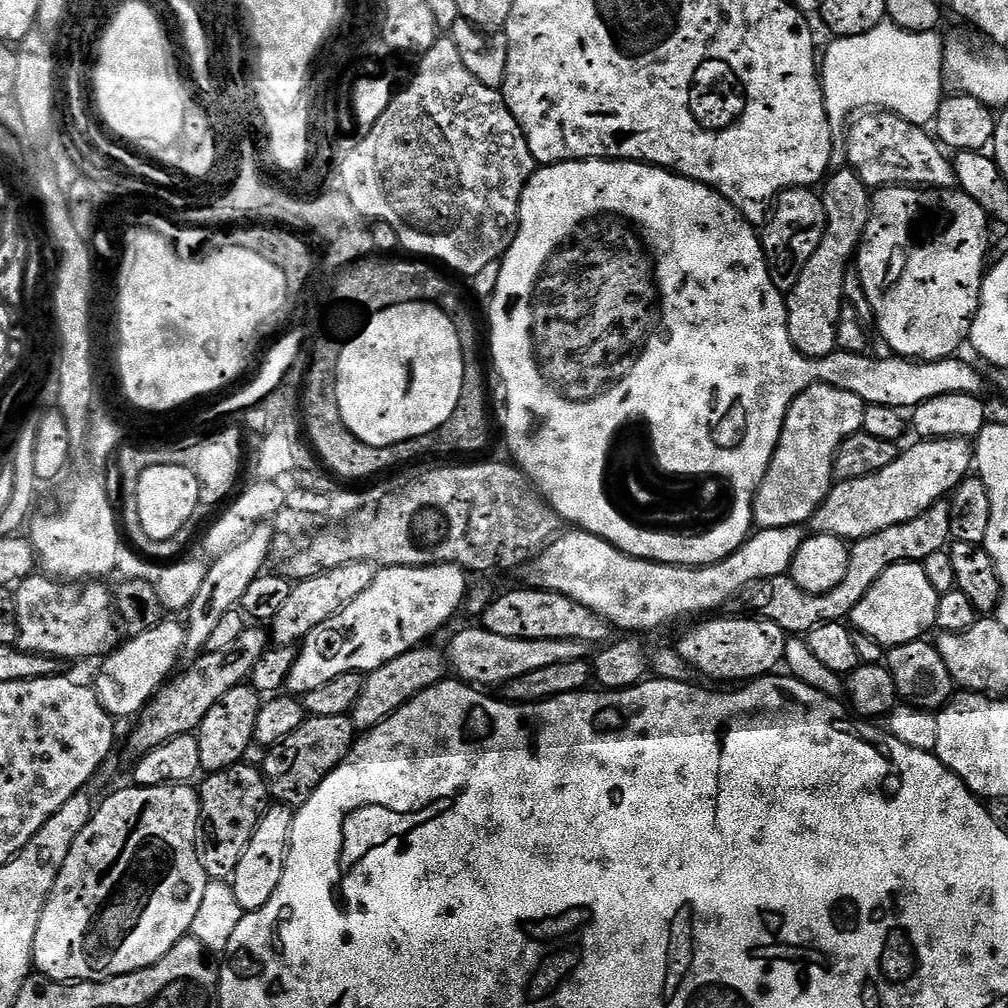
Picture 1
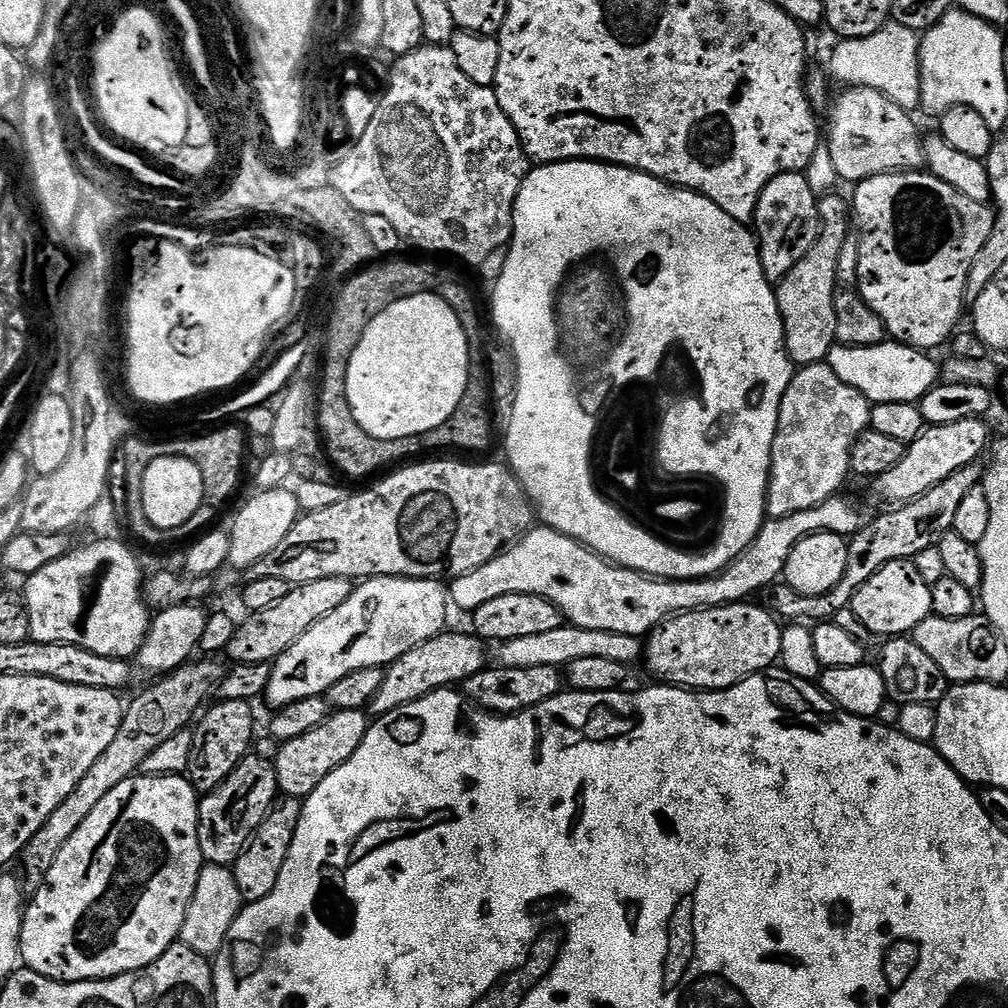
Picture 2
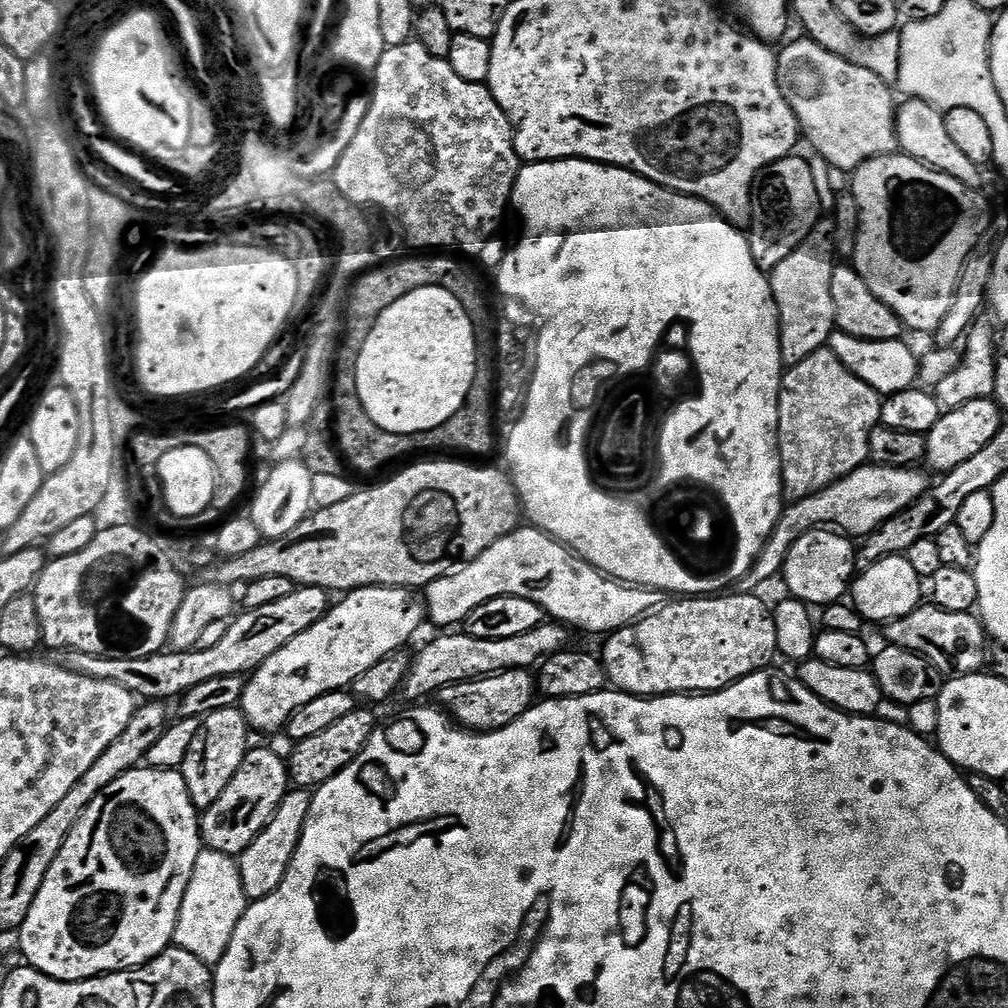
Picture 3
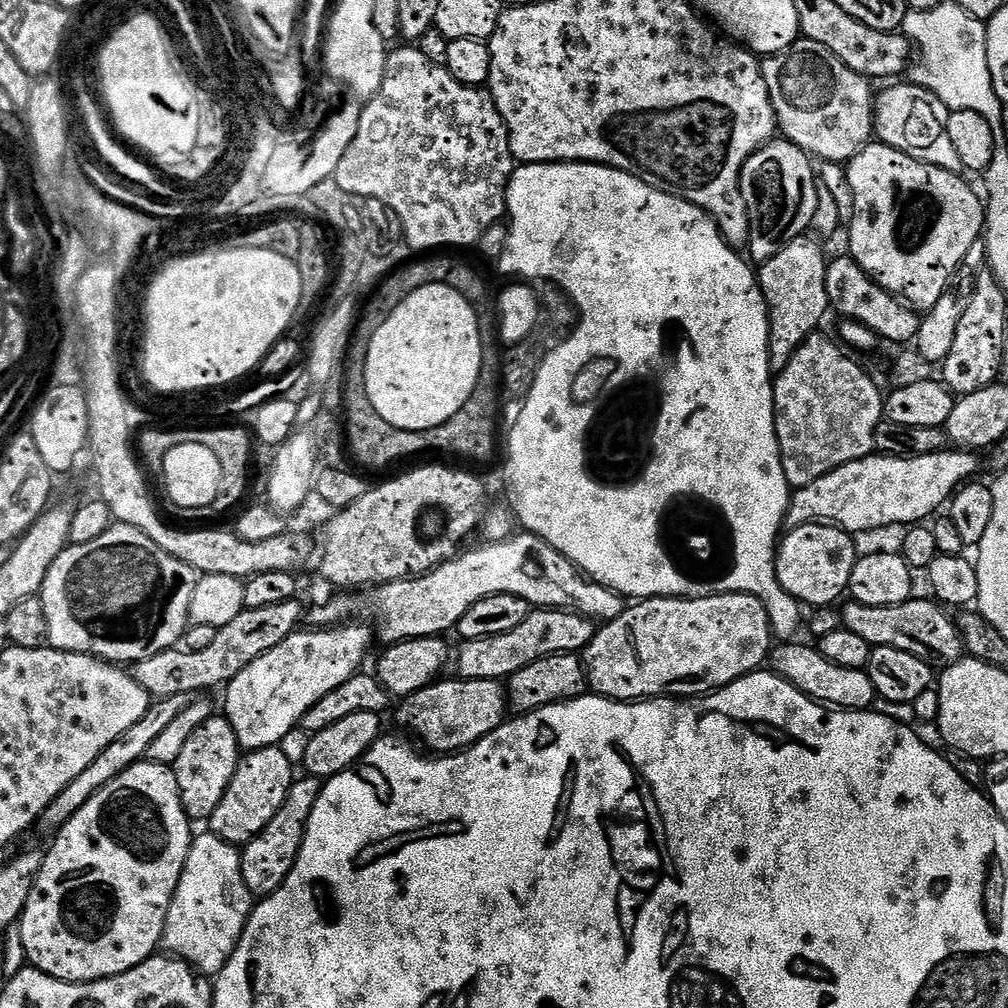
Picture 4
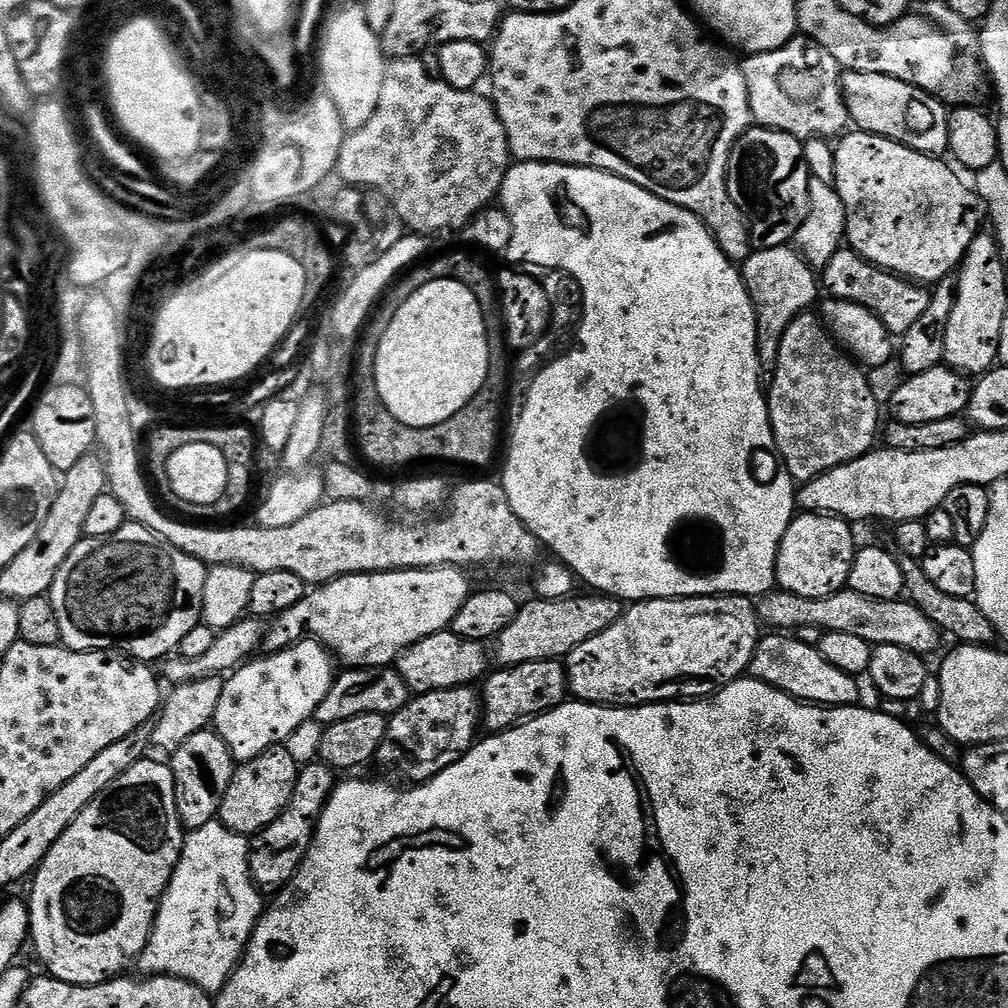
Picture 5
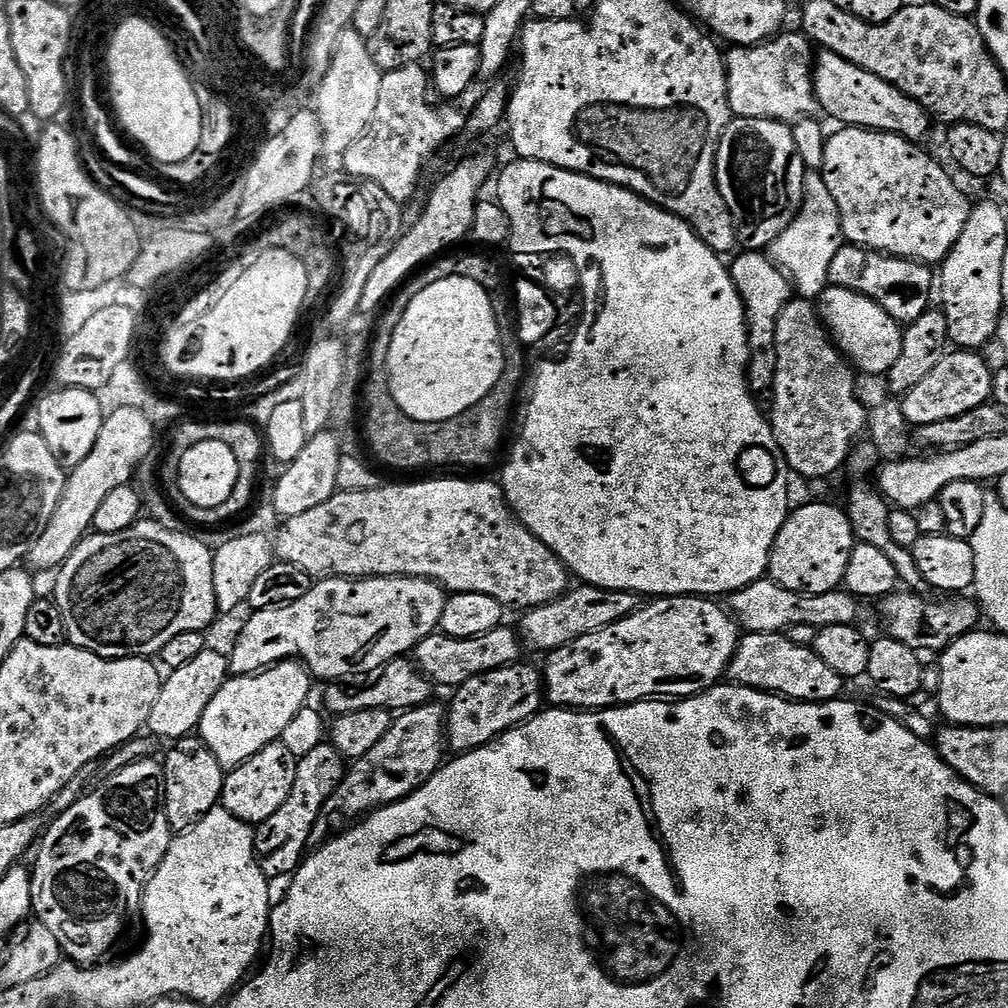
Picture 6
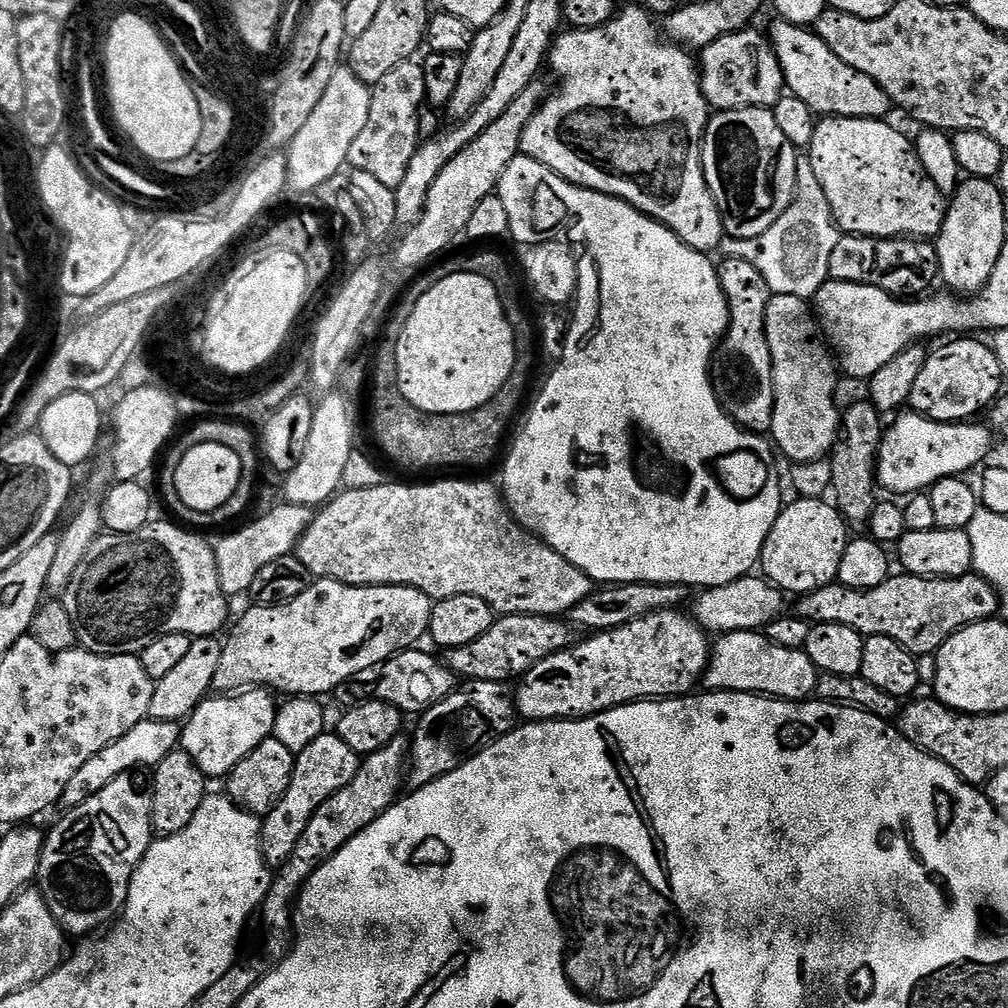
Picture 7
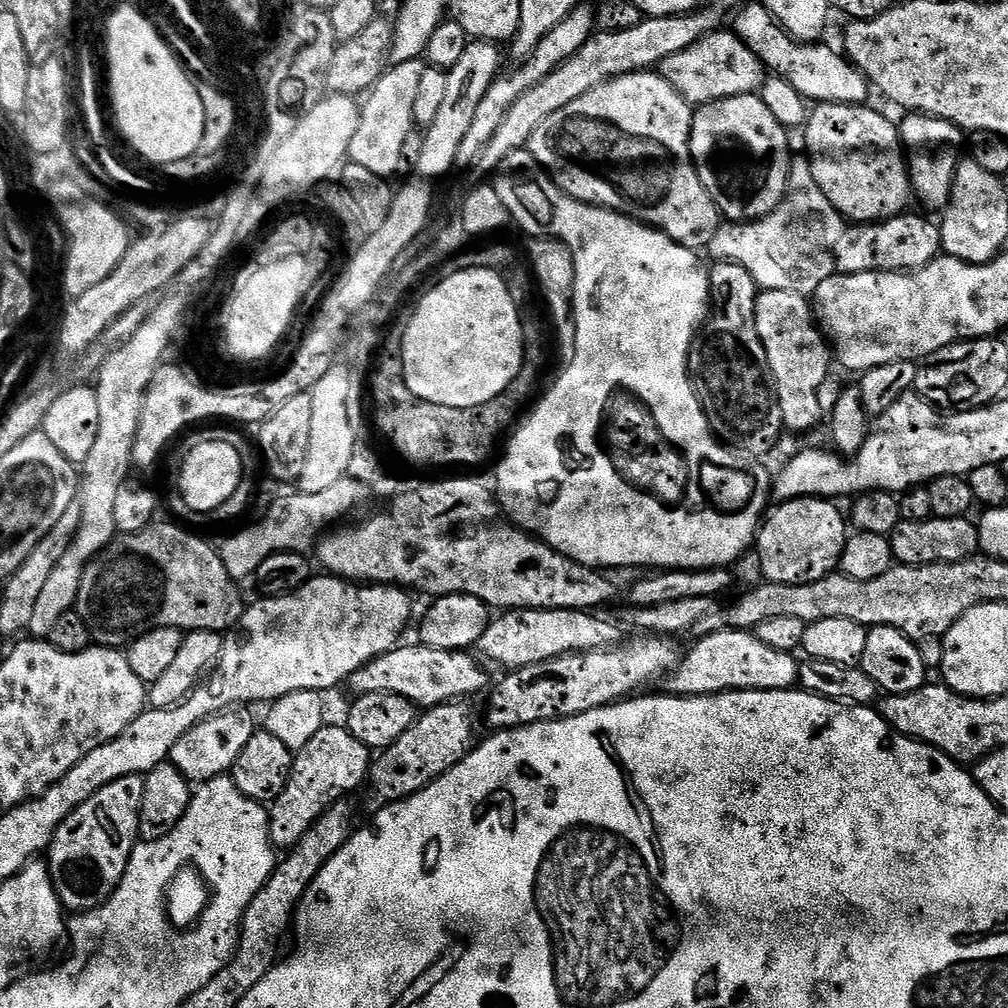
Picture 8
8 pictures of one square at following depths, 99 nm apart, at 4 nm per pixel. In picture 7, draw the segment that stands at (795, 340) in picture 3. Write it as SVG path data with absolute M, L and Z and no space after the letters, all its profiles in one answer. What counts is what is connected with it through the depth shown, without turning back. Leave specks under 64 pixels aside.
M738 257L721 259L718 264L720 285L728 299L728 329L712 353L710 375L720 405L742 428L768 434L774 418L774 378L772 355L766 338L766 306L770 291L757 267Z

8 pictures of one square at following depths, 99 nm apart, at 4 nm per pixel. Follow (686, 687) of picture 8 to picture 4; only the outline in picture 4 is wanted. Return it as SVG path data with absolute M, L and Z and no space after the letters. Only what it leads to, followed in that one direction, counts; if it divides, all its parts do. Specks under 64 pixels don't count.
M780 642L773 647L770 653L770 668L777 676L790 682L799 692L806 694L811 700L837 710L851 710L863 712L877 703L876 687L870 682L867 671L846 670L842 666L834 666L823 654L819 647L797 642Z

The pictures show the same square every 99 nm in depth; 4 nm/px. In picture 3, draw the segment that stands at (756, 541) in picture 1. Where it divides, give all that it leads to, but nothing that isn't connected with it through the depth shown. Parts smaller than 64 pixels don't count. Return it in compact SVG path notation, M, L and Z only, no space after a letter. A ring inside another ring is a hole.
M869 462L846 474L829 488L801 500L791 501L781 512L779 522L774 526L768 541L764 543L764 549L752 563L751 570L745 574L743 587L756 590L759 584L764 584L775 576L777 579L784 571L784 559L790 554L792 544L804 532L812 532L815 528L827 528L839 530L849 538L870 535L874 529L882 526L882 522L909 508L930 487L930 480L916 471L920 470L915 467L887 468L885 464ZM517 527L516 531L498 538L498 542L494 542L490 550L478 554L474 562L430 582L422 592L427 619L431 623L433 620L440 630L448 630L463 625L470 610L482 606L482 602L513 596L534 602L553 621L565 626L581 628L584 632L611 634L641 620L665 603L665 593L635 584L621 584L599 572L593 564L587 564L572 549L539 528L524 527Z

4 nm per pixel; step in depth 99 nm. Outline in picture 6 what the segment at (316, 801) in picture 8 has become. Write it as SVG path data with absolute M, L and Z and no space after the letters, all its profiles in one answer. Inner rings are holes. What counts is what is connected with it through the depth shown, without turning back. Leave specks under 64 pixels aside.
M323 742L314 747L304 757L296 761L294 786L290 790L290 798L266 818L266 822L255 825L256 864L265 876L291 877L302 863L305 855L304 847L312 840L312 827L318 822L318 814L322 806L334 794L334 790L344 780L346 761L337 748L331 743ZM304 852L304 853L303 853ZM301 855L301 856L300 856Z

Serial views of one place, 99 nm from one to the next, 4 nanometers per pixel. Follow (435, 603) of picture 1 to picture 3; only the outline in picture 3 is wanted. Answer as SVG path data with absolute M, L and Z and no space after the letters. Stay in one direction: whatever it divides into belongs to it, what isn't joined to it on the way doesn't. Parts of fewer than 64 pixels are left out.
M355 588L343 598L329 607L327 614L310 630L302 630L298 638L293 638L278 650L278 654L270 654L262 666L247 677L244 693L238 705L244 717L248 720L249 729L256 728L264 734L281 731L287 725L288 719L294 715L306 702L314 702L327 692L339 692L347 689L358 674L366 674L374 662L386 658L386 654L399 652L404 643L426 624L426 605L415 591L406 588Z

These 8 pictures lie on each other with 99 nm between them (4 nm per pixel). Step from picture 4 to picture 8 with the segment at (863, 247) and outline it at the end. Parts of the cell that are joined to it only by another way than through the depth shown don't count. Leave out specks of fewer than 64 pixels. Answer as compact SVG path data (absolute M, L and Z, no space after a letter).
M820 102L811 109L808 122L802 129L817 186L847 221L857 224L871 224L873 220L889 220L891 216L901 215L909 207L908 198L910 200L912 196L906 152L897 125L868 107Z

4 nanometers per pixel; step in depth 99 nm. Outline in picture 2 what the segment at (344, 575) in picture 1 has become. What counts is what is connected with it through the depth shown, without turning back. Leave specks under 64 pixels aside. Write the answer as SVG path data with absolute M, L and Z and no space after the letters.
M318 578L318 582L293 586L290 594L286 594L282 602L270 606L270 610L258 610L245 615L244 621L239 621L234 638L230 638L226 656L232 659L233 665L254 662L272 664L283 652L290 650L290 646L294 646L294 642L298 642L298 638L302 638L314 622L326 618L326 614L334 614L334 610L350 598L353 587L353 581L346 578Z

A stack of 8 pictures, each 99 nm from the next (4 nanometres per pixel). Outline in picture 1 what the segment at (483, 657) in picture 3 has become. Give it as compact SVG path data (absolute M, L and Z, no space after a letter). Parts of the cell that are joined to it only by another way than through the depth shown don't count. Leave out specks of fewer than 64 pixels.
M432 646L412 648L406 654L398 654L398 658L390 658L382 666L364 676L364 685L358 694L358 702L354 702L350 713L352 725L358 730L377 728L386 717L394 714L408 700L413 700L427 688L439 684L446 676L446 656L443 651Z

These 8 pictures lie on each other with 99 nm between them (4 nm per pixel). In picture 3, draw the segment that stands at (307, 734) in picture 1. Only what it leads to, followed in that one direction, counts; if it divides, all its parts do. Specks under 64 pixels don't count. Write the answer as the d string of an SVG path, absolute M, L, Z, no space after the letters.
M358 706L350 714L346 714L346 718L334 722L334 726L313 734L311 738L295 741L293 753L286 761L291 783L297 788L315 790L346 770L346 766L350 766L350 762L354 762L354 758L362 754L366 742L370 742L370 734L378 727L378 720L371 711L375 712L371 707Z

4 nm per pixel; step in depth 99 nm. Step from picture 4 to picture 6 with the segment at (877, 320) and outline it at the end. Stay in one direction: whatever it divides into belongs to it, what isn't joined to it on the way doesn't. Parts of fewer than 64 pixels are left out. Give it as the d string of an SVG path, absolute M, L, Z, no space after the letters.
M847 242L831 259L828 283L833 288L845 288L869 296L902 326L922 318L922 314L929 311L931 304L928 303L934 300L934 272L929 265Z

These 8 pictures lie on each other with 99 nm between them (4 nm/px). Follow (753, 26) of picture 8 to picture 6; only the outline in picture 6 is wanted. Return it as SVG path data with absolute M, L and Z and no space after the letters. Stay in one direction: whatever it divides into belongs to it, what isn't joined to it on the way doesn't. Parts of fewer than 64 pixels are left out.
M824 50L814 60L814 71L811 73L812 87L816 90L816 103L828 116L833 116L844 126L853 128L873 128L875 132L895 132L913 142L928 132L930 117L928 111L914 98L902 94L890 82L878 78L878 74L870 74L854 62L846 62L838 54Z

